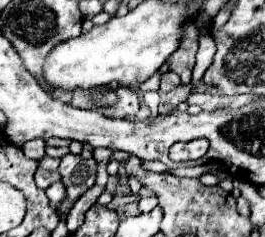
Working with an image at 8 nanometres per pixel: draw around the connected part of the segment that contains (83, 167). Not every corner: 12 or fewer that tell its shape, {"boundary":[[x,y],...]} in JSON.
{"boundary":[[67,154],[59,174],[65,200],[57,206],[65,218],[73,204],[95,184],[97,162]]}

